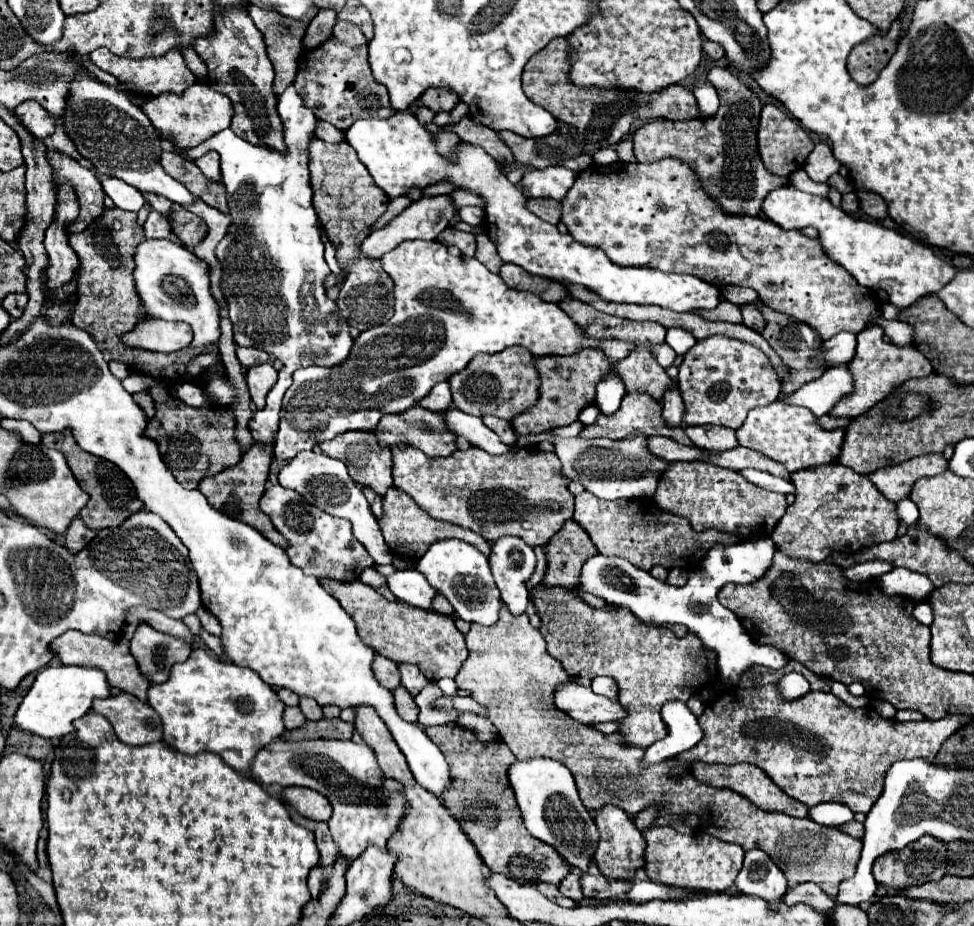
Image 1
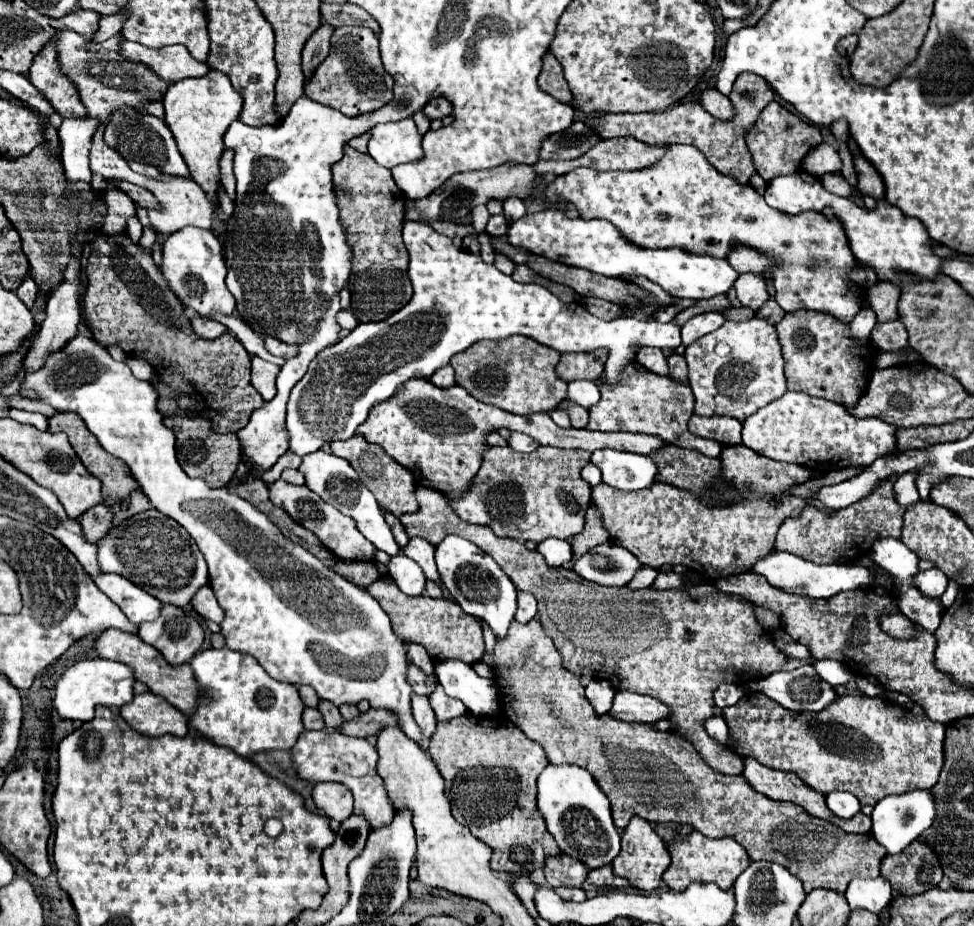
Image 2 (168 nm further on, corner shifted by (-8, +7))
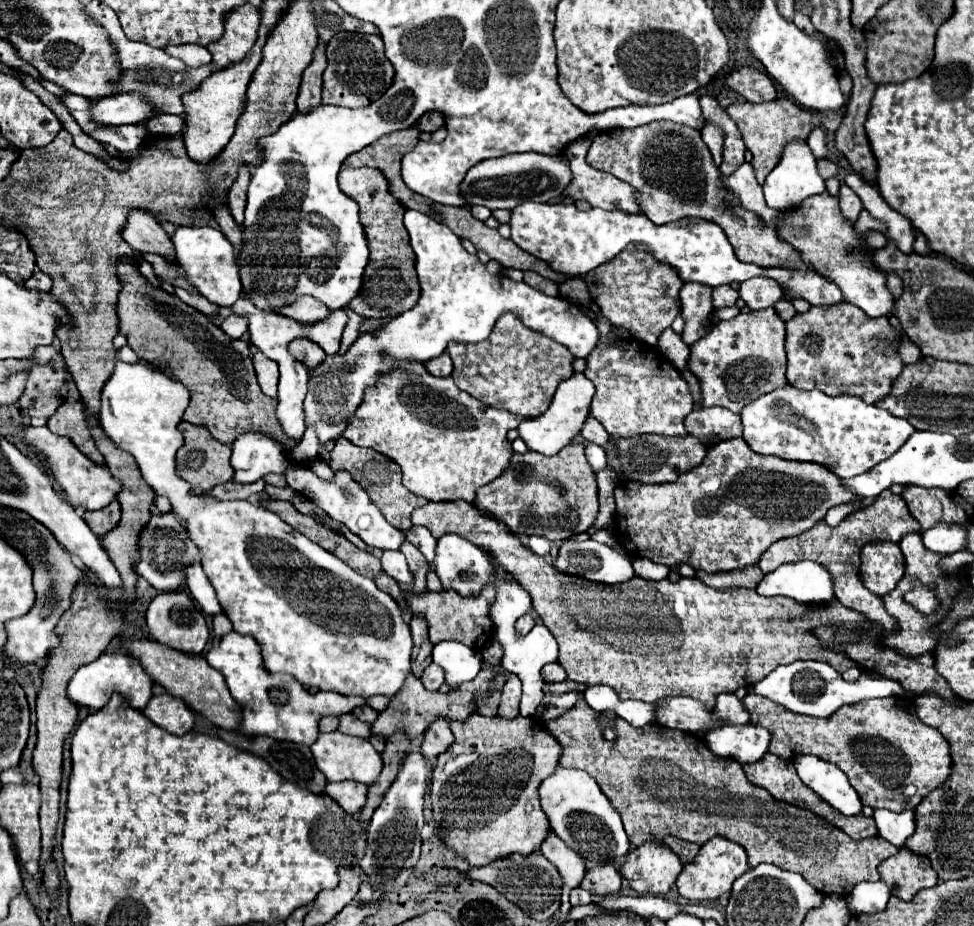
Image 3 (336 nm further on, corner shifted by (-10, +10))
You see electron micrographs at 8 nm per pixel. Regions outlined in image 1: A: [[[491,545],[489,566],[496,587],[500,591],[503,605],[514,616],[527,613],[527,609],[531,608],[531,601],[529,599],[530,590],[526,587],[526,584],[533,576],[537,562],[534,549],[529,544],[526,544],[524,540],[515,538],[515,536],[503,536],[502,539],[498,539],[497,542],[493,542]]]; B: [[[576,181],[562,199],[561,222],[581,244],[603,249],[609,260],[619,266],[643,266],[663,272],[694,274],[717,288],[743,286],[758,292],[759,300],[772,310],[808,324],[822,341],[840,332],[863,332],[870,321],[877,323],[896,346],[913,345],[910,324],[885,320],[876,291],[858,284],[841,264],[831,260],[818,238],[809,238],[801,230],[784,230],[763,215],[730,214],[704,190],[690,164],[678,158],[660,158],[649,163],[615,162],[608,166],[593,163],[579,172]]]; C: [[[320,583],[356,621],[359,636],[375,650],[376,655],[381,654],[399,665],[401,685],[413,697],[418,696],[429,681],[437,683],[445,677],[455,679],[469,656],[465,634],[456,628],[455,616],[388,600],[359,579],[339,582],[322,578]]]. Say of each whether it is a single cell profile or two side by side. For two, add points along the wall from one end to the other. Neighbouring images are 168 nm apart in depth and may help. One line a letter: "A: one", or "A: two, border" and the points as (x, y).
A: one
B: one
C: two, border (399, 665), (403, 662), (413, 663), (429, 680)

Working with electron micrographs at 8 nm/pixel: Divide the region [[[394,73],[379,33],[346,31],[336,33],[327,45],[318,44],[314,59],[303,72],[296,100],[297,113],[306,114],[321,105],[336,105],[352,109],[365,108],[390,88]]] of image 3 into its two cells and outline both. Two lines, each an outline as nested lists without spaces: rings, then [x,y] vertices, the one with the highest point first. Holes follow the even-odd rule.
[[[341,31],[325,45],[325,53],[327,65],[323,73],[322,105],[365,108],[392,85],[395,71],[386,57],[385,44],[379,33]]]
[[[319,43],[314,52],[314,59],[302,75],[302,83],[296,100],[297,113],[306,114],[322,105],[323,73],[326,65],[325,45]]]

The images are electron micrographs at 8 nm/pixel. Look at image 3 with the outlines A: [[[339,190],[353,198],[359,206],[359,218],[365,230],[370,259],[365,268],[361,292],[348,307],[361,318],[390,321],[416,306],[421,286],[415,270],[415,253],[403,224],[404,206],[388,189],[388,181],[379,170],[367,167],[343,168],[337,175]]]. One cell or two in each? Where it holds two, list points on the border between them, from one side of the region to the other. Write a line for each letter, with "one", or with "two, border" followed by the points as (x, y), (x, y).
A: one

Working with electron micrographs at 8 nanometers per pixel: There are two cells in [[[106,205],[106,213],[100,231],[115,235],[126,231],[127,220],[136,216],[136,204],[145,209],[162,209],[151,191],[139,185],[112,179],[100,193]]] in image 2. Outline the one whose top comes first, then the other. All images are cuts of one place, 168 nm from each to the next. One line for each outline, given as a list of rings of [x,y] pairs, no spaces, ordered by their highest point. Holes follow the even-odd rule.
[[[112,179],[110,182],[112,182],[114,186],[118,187],[118,189],[125,191],[125,193],[130,196],[130,199],[132,199],[135,204],[139,204],[147,210],[162,209],[162,204],[159,204],[159,201],[156,200],[156,197],[154,197],[151,191],[126,181]]]
[[[108,181],[106,189],[100,193],[106,205],[106,213],[100,231],[105,235],[115,235],[126,231],[127,220],[136,216],[136,204],[130,196]]]

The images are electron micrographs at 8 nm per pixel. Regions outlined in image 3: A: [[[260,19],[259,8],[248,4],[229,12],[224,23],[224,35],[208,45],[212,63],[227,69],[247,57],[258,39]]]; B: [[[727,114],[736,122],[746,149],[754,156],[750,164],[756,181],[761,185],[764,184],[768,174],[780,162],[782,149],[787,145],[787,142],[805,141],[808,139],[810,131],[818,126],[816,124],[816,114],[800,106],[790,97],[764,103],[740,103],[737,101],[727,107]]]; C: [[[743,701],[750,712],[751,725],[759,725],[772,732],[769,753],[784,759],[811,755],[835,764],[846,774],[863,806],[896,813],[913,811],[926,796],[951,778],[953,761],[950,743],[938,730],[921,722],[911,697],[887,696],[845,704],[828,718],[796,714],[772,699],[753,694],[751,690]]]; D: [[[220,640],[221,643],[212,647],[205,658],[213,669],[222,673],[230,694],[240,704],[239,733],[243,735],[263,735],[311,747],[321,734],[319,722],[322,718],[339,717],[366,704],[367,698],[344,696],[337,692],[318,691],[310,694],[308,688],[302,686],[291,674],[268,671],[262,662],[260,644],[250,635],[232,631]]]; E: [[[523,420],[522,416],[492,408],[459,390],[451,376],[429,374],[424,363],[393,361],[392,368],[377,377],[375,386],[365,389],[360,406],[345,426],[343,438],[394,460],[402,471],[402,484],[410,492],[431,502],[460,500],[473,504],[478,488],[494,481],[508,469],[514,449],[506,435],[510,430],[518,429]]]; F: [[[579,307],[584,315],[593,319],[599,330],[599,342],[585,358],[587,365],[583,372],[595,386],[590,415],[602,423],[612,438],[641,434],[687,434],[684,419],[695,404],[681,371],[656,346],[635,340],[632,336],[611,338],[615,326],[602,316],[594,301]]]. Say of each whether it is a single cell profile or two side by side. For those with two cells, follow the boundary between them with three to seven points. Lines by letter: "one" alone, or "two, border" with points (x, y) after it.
A: one
B: one
C: one
D: one
E: one
F: one

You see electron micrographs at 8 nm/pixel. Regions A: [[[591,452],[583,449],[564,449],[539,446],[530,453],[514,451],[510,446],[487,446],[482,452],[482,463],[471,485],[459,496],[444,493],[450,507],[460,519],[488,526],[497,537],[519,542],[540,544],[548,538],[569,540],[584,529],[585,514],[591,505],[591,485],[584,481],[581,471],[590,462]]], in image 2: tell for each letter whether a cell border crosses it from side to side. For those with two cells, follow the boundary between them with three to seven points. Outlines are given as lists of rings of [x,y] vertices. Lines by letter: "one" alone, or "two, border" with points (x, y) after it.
A: one

